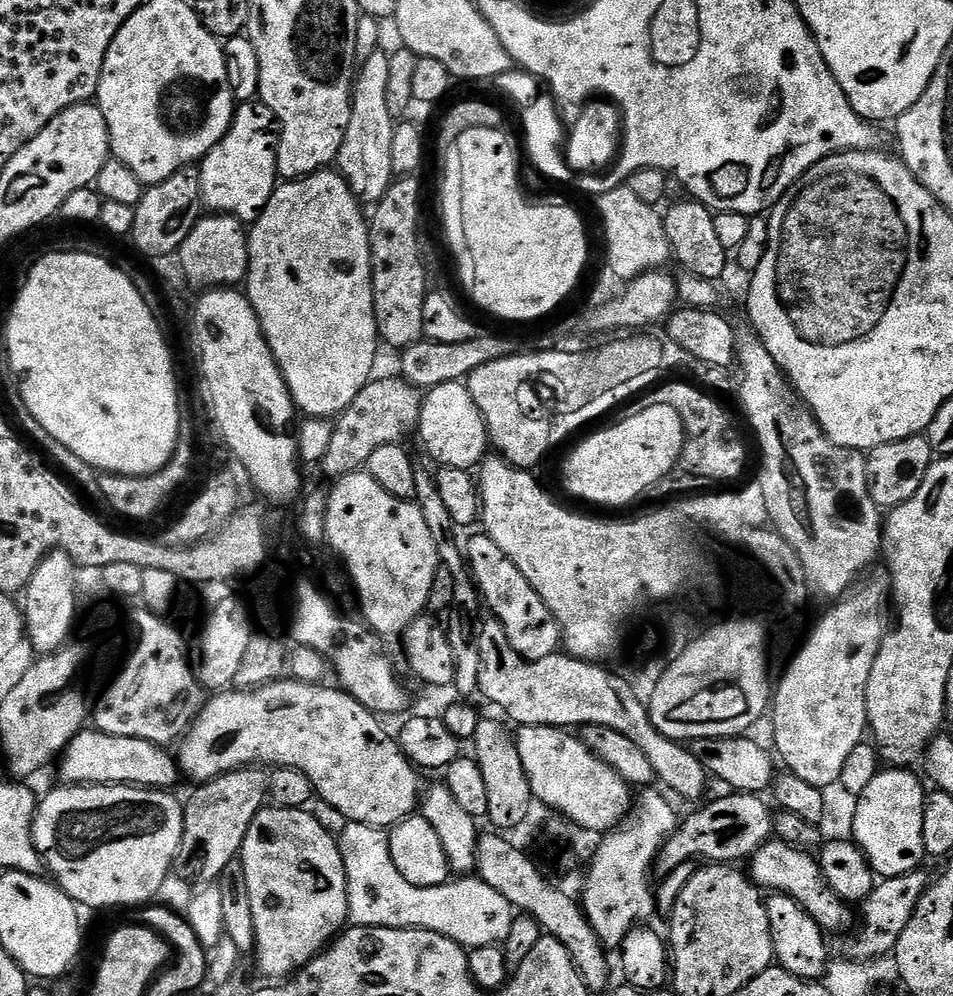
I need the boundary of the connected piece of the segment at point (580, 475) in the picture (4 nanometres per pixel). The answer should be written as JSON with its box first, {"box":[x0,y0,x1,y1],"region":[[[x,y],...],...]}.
{"box":[564,404,684,508],"region":[[[649,404],[641,412],[588,436],[568,456],[564,480],[576,496],[592,504],[620,508],[643,497],[654,482],[670,474],[684,449],[684,427],[678,410],[665,404]]]}

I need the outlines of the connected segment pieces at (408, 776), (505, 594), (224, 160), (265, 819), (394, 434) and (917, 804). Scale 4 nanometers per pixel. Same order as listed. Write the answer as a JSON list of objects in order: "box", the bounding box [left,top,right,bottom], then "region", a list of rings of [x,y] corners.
[{"box":[178,678,422,829],"region":[[[281,678],[272,681],[271,684],[261,684],[259,688],[251,690],[225,690],[217,691],[211,698],[205,699],[201,710],[196,715],[196,719],[192,721],[187,732],[184,733],[179,741],[180,756],[178,755],[178,768],[181,773],[184,772],[190,779],[195,782],[203,782],[205,780],[213,780],[215,776],[221,776],[223,772],[231,772],[241,766],[252,766],[259,762],[261,765],[279,766],[281,768],[296,768],[302,774],[306,774],[306,778],[310,778],[313,793],[317,797],[325,800],[334,806],[335,810],[341,811],[346,820],[354,823],[364,823],[370,827],[391,829],[392,825],[397,824],[400,820],[413,815],[417,811],[418,801],[422,795],[422,783],[416,775],[417,769],[411,760],[404,755],[399,743],[380,725],[381,717],[375,712],[371,712],[366,706],[362,706],[354,697],[349,696],[347,692],[339,687],[324,688],[323,683],[308,683],[293,678]]]},{"box":[466,534,561,660],"region":[[[477,534],[469,538],[466,564],[487,611],[498,622],[502,622],[506,638],[510,638],[510,646],[514,646],[514,650],[518,650],[522,658],[541,660],[553,655],[561,647],[560,627],[556,624],[554,614],[550,614],[546,602],[542,602],[534,586],[526,582],[518,566],[514,566],[514,562],[510,562],[510,558],[506,558],[506,554],[498,550],[498,546],[494,546],[489,536]]]},{"box":[198,98,278,226],"region":[[[252,98],[249,104],[237,103],[227,134],[198,165],[203,207],[212,214],[235,216],[248,226],[255,224],[278,183],[277,143],[278,125],[270,106],[260,103],[256,98]]]},{"box":[238,806,349,978],"region":[[[265,806],[257,812],[254,822],[246,830],[244,844],[240,848],[238,857],[244,865],[246,887],[249,890],[250,909],[253,915],[253,934],[255,936],[254,957],[256,964],[268,976],[272,978],[288,978],[300,971],[304,965],[308,964],[324,951],[326,945],[349,923],[349,909],[347,896],[347,874],[344,869],[342,854],[337,844],[337,837],[323,828],[322,824],[304,808],[277,808],[275,806]]]},{"box":[318,378,421,478],"region":[[[402,378],[396,380],[369,380],[350,402],[346,411],[335,417],[330,434],[330,444],[326,446],[324,457],[320,459],[318,468],[331,478],[339,478],[351,472],[361,471],[367,465],[370,454],[378,450],[378,446],[391,444],[403,445],[408,435],[420,423],[421,389],[408,384]]]},{"box":[852,768,927,879],"region":[[[908,768],[881,769],[857,799],[852,838],[863,850],[873,873],[888,879],[917,871],[927,855],[922,842],[927,793],[919,778]]]}]

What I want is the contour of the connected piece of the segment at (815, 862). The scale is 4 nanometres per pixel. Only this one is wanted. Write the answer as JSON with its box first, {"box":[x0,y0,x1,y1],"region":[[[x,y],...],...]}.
{"box":[750,838,854,933],"region":[[[777,838],[767,840],[766,843],[753,852],[750,857],[752,863],[752,872],[750,871],[750,879],[757,888],[761,890],[771,890],[773,893],[781,892],[786,894],[803,906],[810,914],[810,918],[814,918],[814,922],[818,922],[818,926],[824,929],[825,933],[840,932],[843,928],[848,928],[854,924],[854,912],[852,912],[845,901],[838,898],[838,894],[834,894],[834,890],[830,890],[830,886],[824,880],[824,875],[820,869],[819,859],[815,855],[803,852]]]}

